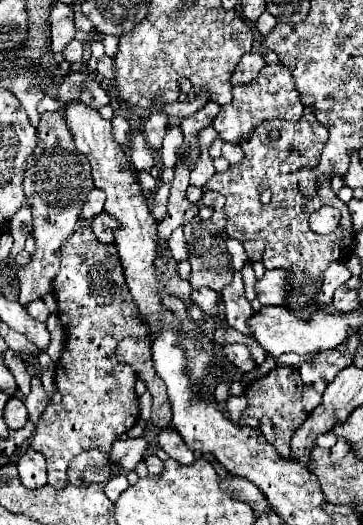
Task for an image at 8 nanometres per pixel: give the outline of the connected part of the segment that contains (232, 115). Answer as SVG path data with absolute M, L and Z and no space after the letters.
M269 64L261 68L261 76L253 78L249 84L241 84L233 88L233 102L227 106L221 106L219 114L213 120L215 130L221 134L221 140L239 144L241 136L255 130L263 120L297 120L303 114L303 104L299 102L299 96L293 86L293 76L289 74L289 68L283 68L281 64Z

